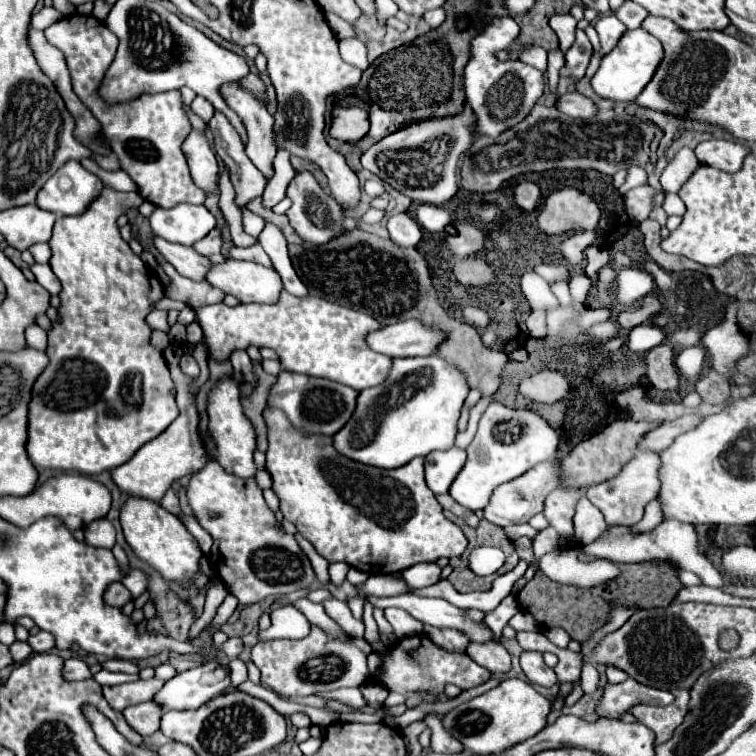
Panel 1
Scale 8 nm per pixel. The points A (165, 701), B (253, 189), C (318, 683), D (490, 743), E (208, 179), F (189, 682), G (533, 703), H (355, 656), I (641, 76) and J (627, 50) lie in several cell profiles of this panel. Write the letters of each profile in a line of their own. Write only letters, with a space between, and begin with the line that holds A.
A F
B
C H
D G
E
I J

